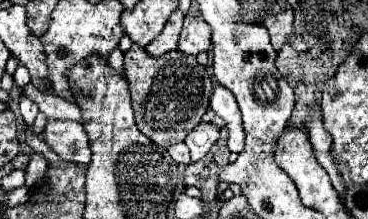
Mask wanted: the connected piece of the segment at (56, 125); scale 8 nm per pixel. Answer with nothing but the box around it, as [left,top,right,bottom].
[40,118,92,166]

